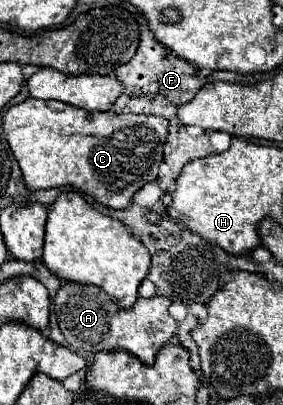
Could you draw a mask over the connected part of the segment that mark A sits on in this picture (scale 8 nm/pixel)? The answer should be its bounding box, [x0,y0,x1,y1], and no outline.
[54,281,176,365]

